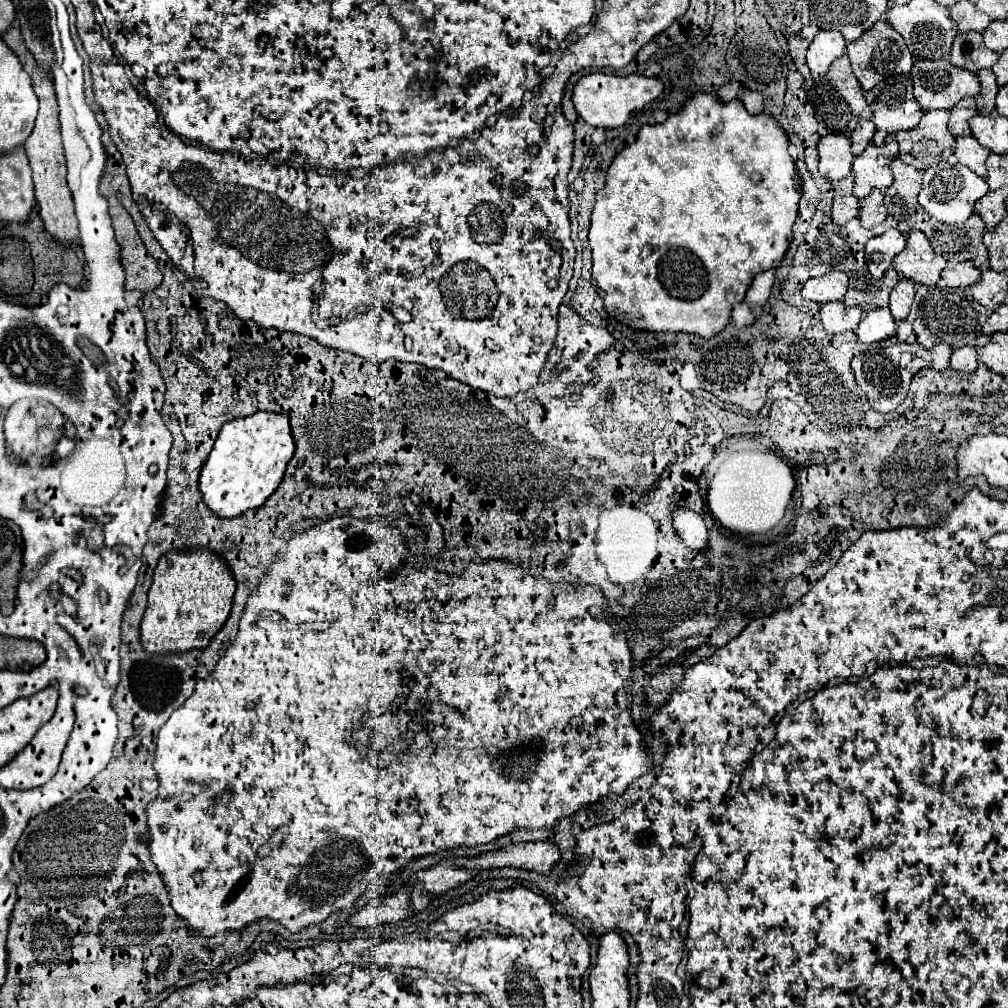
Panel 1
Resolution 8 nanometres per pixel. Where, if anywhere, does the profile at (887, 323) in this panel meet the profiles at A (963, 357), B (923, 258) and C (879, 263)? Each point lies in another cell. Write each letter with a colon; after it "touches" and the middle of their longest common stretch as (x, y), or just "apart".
A: apart
B: apart
C: apart

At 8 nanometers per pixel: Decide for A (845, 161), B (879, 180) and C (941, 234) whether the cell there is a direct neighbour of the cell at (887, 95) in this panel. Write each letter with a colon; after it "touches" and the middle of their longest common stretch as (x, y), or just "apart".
A: apart
B: touches (884, 141)
C: apart

